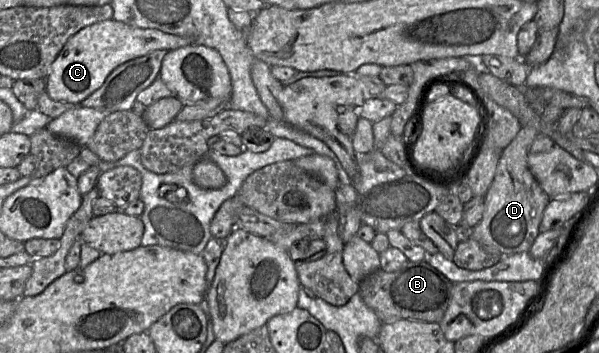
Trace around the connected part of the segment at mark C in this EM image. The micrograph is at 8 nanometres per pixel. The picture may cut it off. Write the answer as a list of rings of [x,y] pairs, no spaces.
[[[109,19],[87,26],[71,36],[50,67],[46,78],[46,92],[55,101],[80,104],[84,99],[99,89],[110,73],[121,64],[146,55],[155,50],[171,51],[195,44],[193,40],[168,34],[157,29],[143,29]]]

